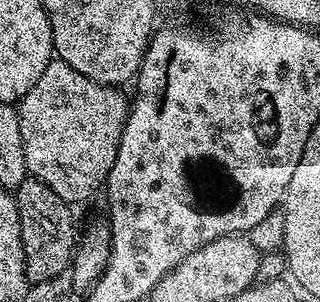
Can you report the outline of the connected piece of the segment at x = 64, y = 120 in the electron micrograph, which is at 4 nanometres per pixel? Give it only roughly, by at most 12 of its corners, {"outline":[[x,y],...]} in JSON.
{"outline":[[55,57],[17,103],[27,175],[101,191],[130,114]]}

